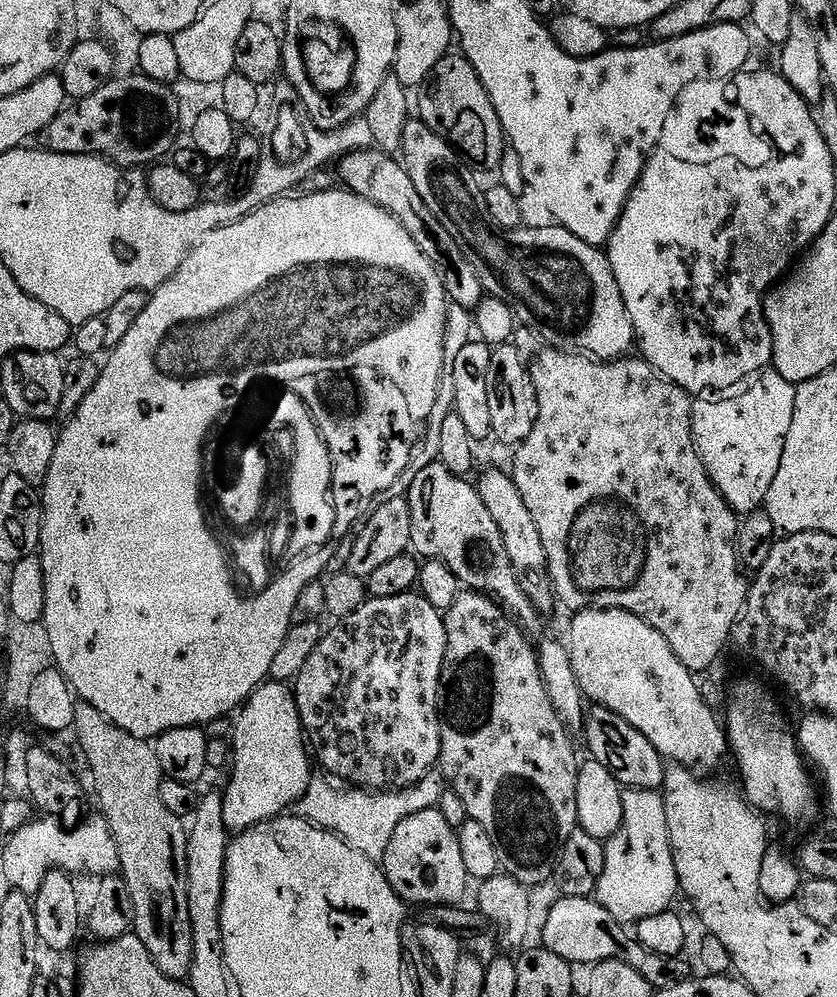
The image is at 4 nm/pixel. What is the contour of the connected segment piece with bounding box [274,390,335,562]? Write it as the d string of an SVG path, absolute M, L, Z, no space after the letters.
M286 390L283 399L274 407L278 412L279 423L290 428L293 436L294 462L289 479L286 481L288 487L288 500L290 506L288 510L291 516L290 532L292 534L288 540L288 546L284 552L285 561L294 562L306 556L312 551L316 551L322 545L327 544L333 537L333 528L335 520L335 510L331 501L332 476L331 476L331 458L329 450L324 442L324 438L320 435L319 429L315 427L312 420L312 412L305 400L299 400L292 390Z

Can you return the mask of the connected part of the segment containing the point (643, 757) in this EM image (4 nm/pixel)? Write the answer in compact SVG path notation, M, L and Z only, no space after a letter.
M589 707L584 718L582 734L588 739L588 748L592 751L589 752L591 759L602 762L602 766L606 766L610 774L614 774L621 786L642 790L663 789L666 771L664 757L658 754L658 750L654 750L654 746L650 746L650 738L634 730L634 726L626 722L626 718L614 714L614 710L609 708Z

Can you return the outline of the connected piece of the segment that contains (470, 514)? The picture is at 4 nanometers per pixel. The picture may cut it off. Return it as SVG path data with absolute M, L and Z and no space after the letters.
M434 463L415 478L407 494L410 506L411 551L424 560L440 560L460 579L465 589L492 597L507 615L521 625L538 619L536 607L516 576L498 522L490 518L479 487L463 476L450 474L446 466Z

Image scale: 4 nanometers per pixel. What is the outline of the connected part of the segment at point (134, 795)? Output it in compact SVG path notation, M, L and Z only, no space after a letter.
M83 702L77 703L76 705L76 717L74 719L74 733L75 732L76 740L80 743L81 750L84 751L84 760L88 763L89 770L92 771L92 784L96 787L96 800L100 803L100 808L98 808L99 815L103 816L106 823L110 826L112 837L116 843L118 868L128 887L128 900L130 901L134 935L142 942L142 946L146 946L146 950L150 950L150 958L154 958L158 970L162 970L164 976L168 976L172 980L187 981L190 970L192 969L192 959L194 958L194 934L192 933L190 902L188 901L188 838L190 832L186 827L185 821L179 816L170 814L170 810L166 810L166 806L162 803L162 798L160 797L160 781L165 779L165 774L163 770L160 769L156 749L149 741L140 740L134 734L130 734L126 730L114 726L105 716L98 714L98 710L94 710L94 706Z

